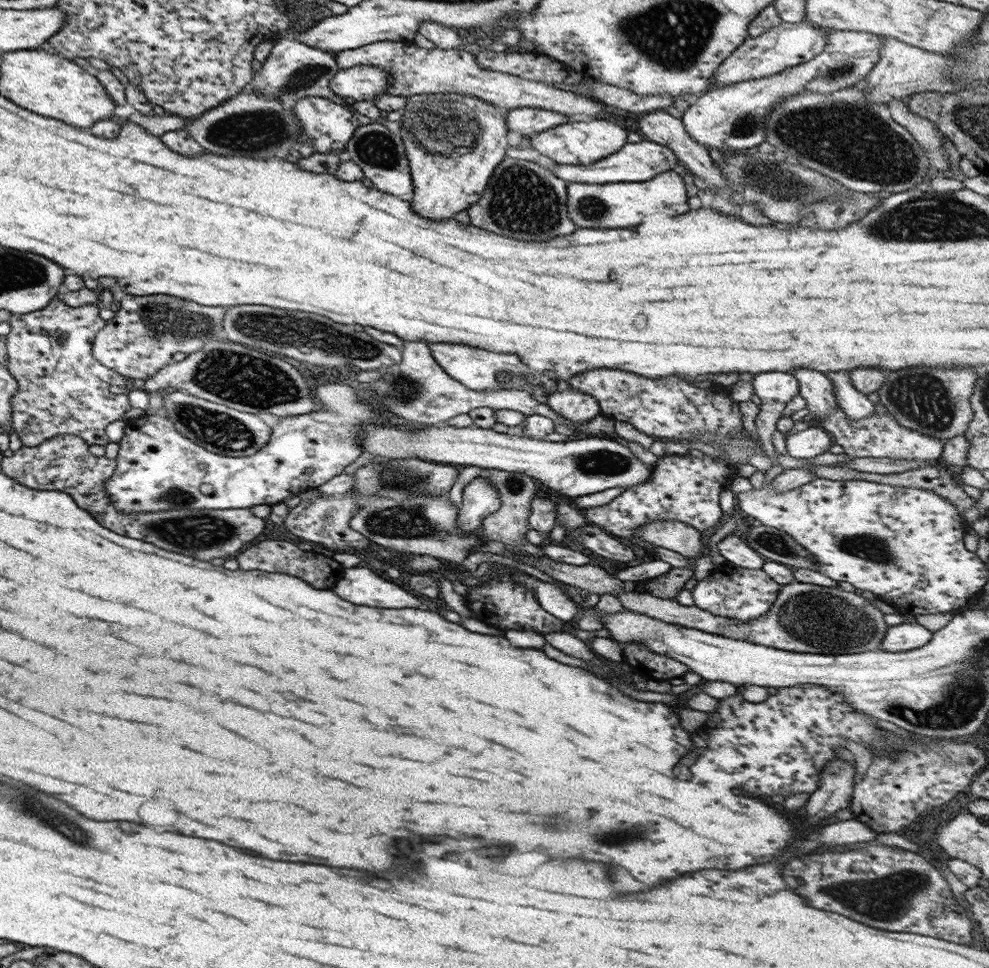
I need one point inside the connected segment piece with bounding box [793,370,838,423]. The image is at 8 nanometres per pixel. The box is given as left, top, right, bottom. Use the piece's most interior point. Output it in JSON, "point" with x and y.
{"point":[817,391]}

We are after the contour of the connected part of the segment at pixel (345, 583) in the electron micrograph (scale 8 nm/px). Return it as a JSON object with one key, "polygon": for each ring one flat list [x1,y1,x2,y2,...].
{"polygon":[[347,568,335,582,333,592,351,602,377,608,419,608,421,602,409,592,383,578,371,574,367,568]]}

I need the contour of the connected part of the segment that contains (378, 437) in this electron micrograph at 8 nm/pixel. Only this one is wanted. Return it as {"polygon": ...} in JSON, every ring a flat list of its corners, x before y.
{"polygon":[[367,424,363,425,359,433,359,442,364,455,383,460,415,458,443,465,462,464,464,467,475,466,480,470,517,472,539,480,548,489,571,500,614,487,627,489,638,486,650,476,650,466,644,466,636,460,635,454,631,454,625,443,599,437,549,442,523,435,499,433,473,424,463,428,447,424,439,427,429,425,413,431,409,431,409,428,400,430,390,424]]}

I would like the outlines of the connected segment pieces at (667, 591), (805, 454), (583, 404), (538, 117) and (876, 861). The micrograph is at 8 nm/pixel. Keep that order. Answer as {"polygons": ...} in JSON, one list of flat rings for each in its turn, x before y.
{"polygons":[[[693,558,687,559,689,559,687,568,671,567,667,573,653,578,652,583,649,580,639,583,635,586,636,589,659,599,675,601,681,586,685,584,686,580,692,578,695,562]],[[807,427,804,430,786,436,786,453,791,458,814,458,828,452,833,444,830,435,821,427]],[[570,387,561,392,551,390,551,394,546,398,546,405,555,414,559,414,565,426,571,429,589,422,591,418,600,414,595,398]],[[537,107,511,109,505,116,507,130,519,132,525,140,544,130,568,123,568,118,563,114]],[[863,846,847,852,823,852,823,854,799,856,783,866,783,876,799,878,795,892,809,898,813,908,841,914,855,922,869,924,871,928,881,928,889,932,925,934,962,945,972,941,971,922,966,912,953,898,938,867,932,861,927,861,913,852,891,846]]]}

